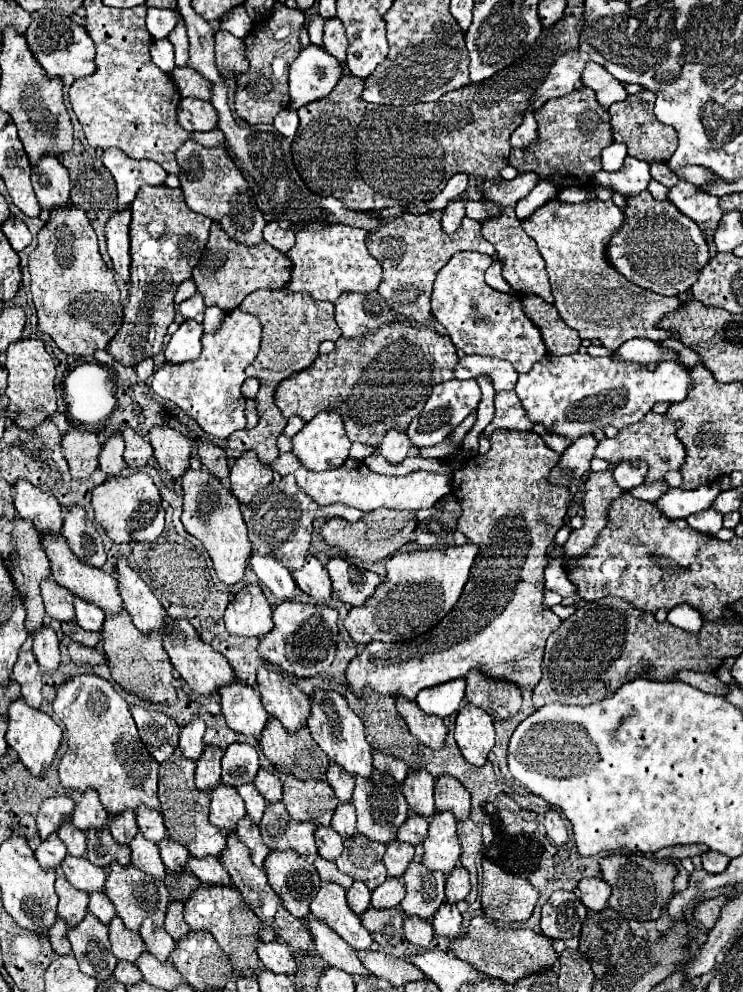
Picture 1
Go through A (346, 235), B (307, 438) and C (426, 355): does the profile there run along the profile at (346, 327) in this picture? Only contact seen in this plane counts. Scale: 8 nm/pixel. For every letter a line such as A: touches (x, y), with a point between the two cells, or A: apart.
A: touches (355, 292)
B: apart
C: touches (369, 334)

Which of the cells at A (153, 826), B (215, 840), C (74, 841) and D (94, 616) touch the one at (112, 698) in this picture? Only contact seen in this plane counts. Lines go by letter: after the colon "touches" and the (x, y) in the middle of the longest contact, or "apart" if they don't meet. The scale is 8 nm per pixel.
A: touches (148, 807)
B: touches (157, 787)
C: apart
D: apart

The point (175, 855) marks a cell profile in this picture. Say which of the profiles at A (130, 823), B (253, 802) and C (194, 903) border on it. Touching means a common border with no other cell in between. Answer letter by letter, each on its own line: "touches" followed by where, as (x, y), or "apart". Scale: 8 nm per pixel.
A: apart
B: apart
C: apart

